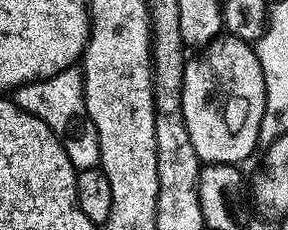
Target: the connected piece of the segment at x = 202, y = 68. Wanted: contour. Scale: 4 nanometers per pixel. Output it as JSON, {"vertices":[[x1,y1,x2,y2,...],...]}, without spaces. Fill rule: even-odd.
{"vertices":[[219,36,187,61,182,80,182,119,199,163,237,163,258,146,266,90,257,55,249,41]]}

